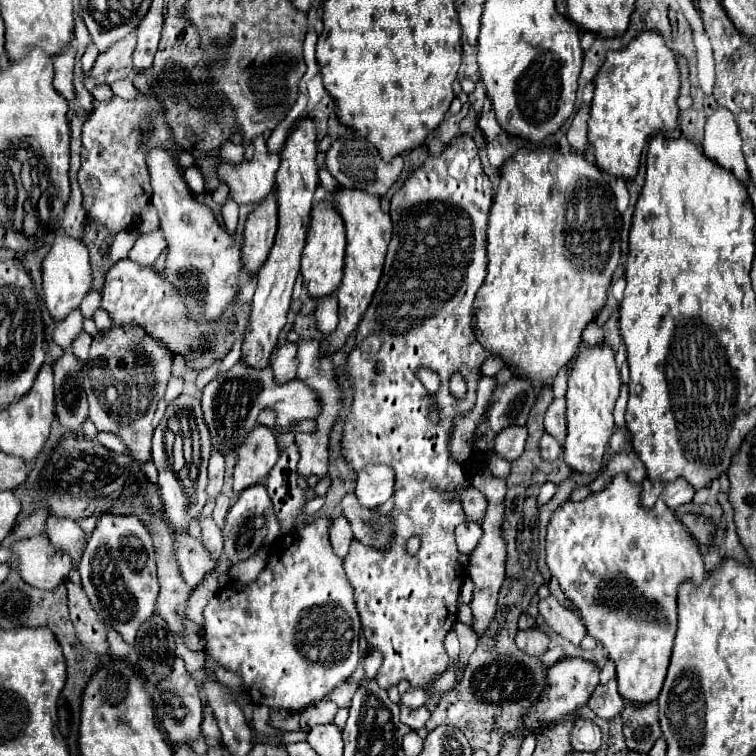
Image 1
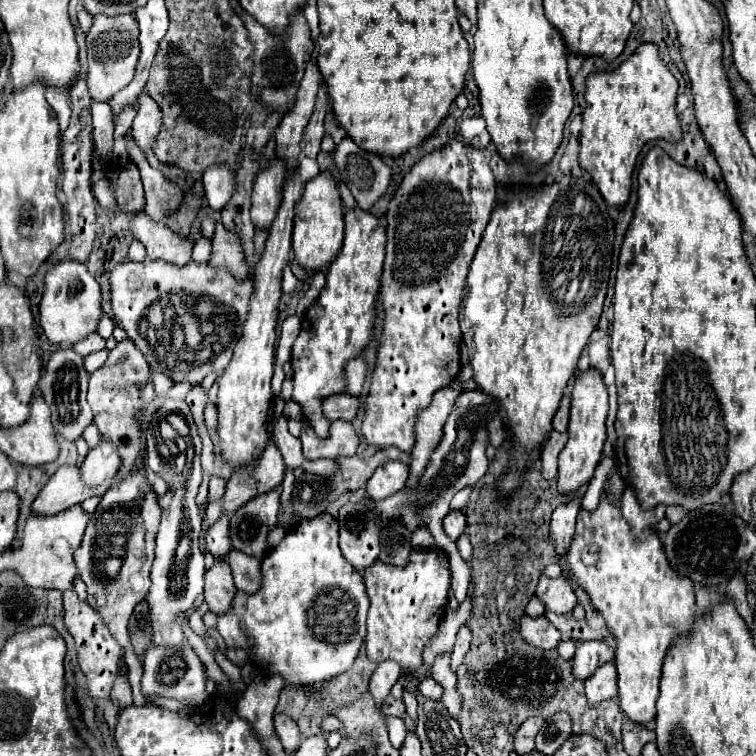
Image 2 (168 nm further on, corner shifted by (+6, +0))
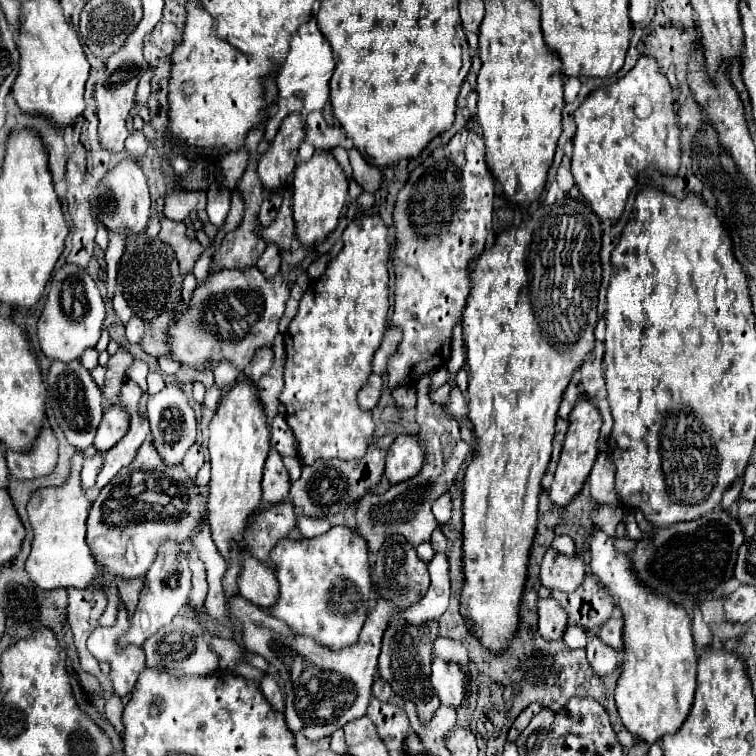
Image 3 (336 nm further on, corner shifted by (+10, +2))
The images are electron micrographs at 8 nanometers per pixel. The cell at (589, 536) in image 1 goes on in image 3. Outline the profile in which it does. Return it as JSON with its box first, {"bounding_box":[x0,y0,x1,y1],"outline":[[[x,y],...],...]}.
{"bounding_box":[583,528,697,744],"outline":[[[591,528],[583,552],[591,574],[599,578],[623,612],[623,662],[615,688],[619,718],[633,736],[653,744],[661,736],[681,728],[693,702],[697,676],[697,648],[691,634],[693,622],[683,606],[665,600],[665,596],[657,596],[657,592],[649,592],[637,580],[629,552],[619,552],[615,538]]]}

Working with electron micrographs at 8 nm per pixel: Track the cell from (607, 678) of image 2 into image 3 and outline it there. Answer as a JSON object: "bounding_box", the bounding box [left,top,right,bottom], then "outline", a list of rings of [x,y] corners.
{"bounding_box":[587,636,619,676],"outline":[[[597,636],[589,638],[587,660],[595,676],[609,676],[619,668],[619,652],[597,640]]]}

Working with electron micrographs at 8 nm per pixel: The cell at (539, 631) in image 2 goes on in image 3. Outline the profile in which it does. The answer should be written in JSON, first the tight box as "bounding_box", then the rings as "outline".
{"bounding_box":[537,598,567,640],"outline":[[[553,598],[537,602],[537,616],[539,616],[537,630],[545,640],[559,640],[563,636],[567,628],[567,614]]]}

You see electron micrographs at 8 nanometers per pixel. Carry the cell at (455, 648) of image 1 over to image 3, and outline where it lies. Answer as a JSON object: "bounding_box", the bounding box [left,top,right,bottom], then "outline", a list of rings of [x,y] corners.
{"bounding_box":[353,376,471,554],"outline":[[[423,376],[423,380],[417,382],[417,408],[415,408],[415,420],[419,424],[419,444],[425,448],[425,464],[417,476],[413,476],[407,482],[391,486],[385,494],[365,494],[353,508],[355,512],[355,530],[363,540],[367,542],[367,548],[371,554],[377,554],[385,536],[389,534],[403,534],[413,546],[419,546],[421,542],[431,540],[431,532],[439,526],[431,506],[433,502],[449,492],[449,488],[455,484],[455,478],[471,454],[471,448],[467,442],[463,442],[461,432],[457,428],[457,422],[451,416],[441,416],[441,406],[429,400],[427,396],[429,376]]]}

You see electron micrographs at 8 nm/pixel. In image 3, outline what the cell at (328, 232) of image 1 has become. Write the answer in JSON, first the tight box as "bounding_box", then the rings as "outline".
{"bounding_box":[293,152,347,246],"outline":[[[315,152],[313,158],[301,164],[293,176],[293,220],[295,236],[301,244],[313,246],[325,240],[339,222],[341,210],[347,204],[347,176],[331,152]]]}

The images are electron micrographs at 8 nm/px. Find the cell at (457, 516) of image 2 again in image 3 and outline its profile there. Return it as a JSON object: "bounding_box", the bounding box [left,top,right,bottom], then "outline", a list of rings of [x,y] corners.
{"bounding_box":[433,494,453,524],"outline":[[[443,494],[435,504],[433,504],[433,514],[435,514],[435,520],[439,524],[447,524],[451,520],[451,510],[453,510],[453,504],[451,504],[451,498],[449,494]]]}

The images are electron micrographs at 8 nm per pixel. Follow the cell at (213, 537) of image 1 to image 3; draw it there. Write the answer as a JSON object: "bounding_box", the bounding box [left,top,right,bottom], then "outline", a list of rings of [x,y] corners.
{"bounding_box":[181,444,205,480],"outline":[[[193,444],[191,450],[187,452],[187,456],[183,458],[181,466],[183,466],[183,470],[187,472],[187,476],[189,476],[191,480],[195,480],[195,474],[197,474],[199,468],[203,466],[203,462],[205,462],[205,454],[203,454],[201,444]]]}

